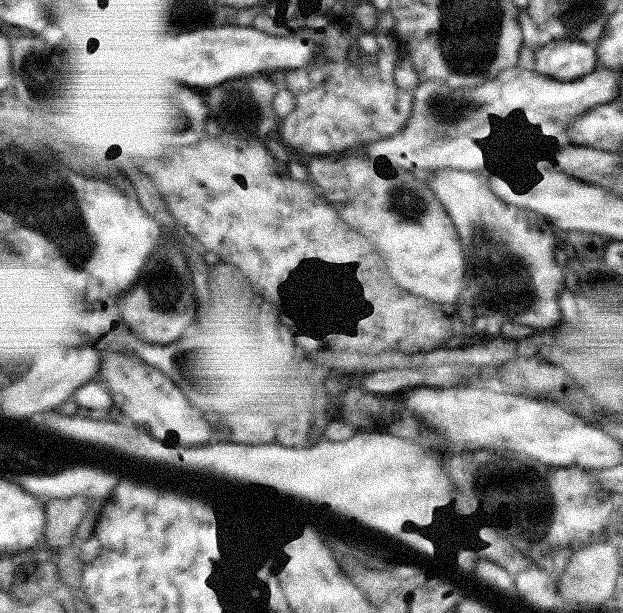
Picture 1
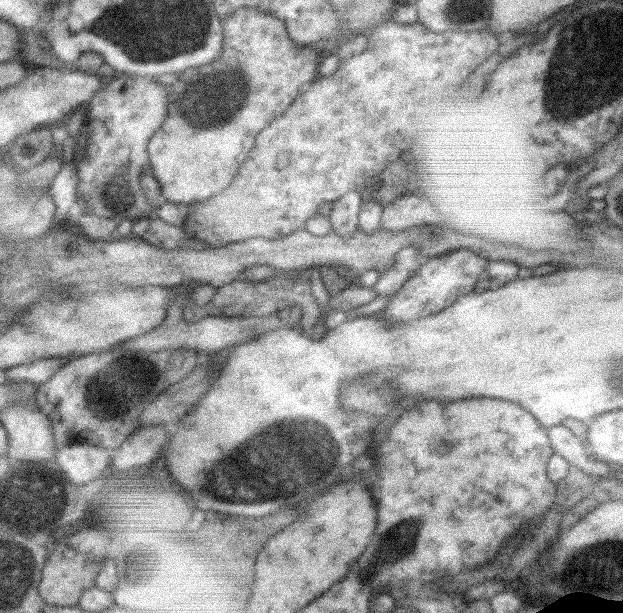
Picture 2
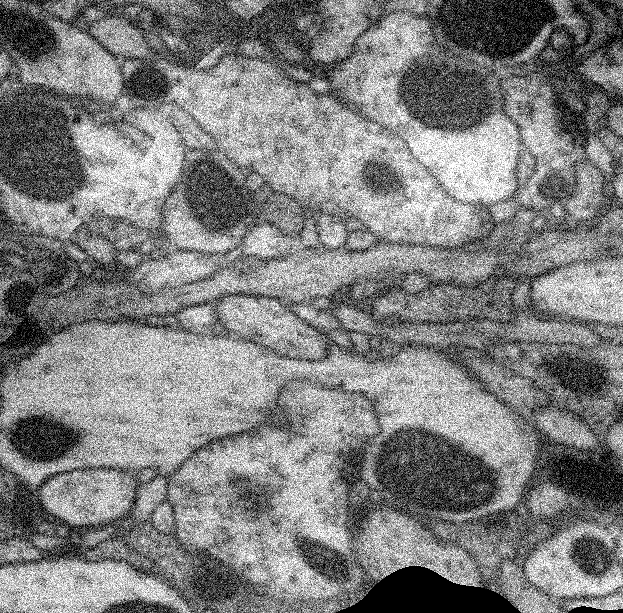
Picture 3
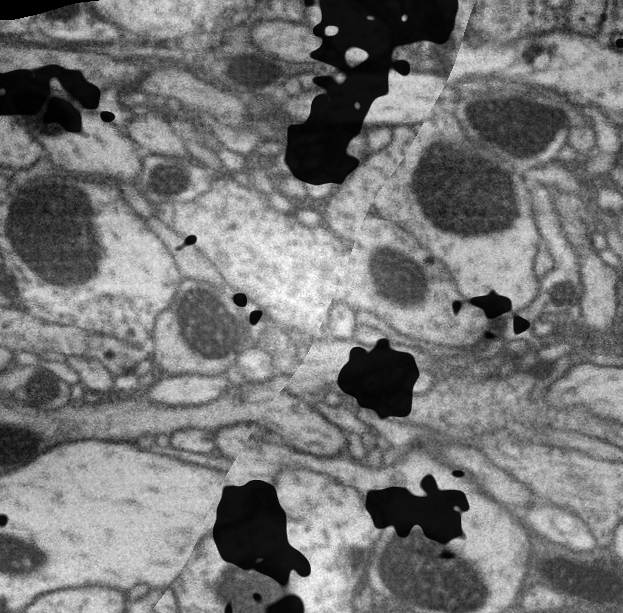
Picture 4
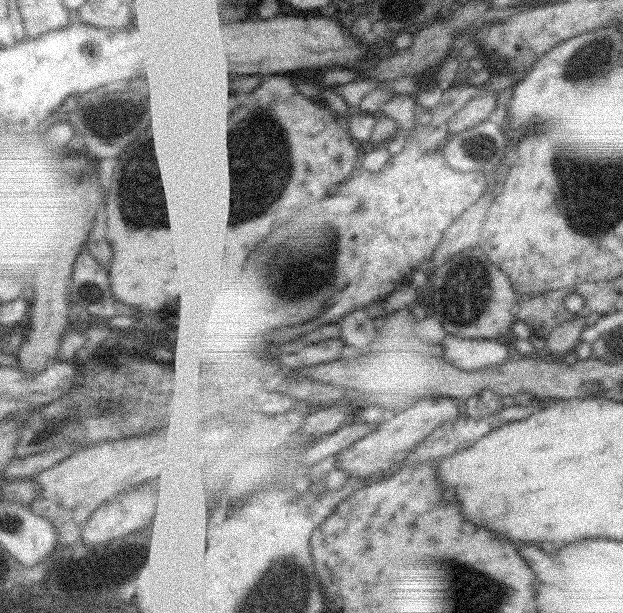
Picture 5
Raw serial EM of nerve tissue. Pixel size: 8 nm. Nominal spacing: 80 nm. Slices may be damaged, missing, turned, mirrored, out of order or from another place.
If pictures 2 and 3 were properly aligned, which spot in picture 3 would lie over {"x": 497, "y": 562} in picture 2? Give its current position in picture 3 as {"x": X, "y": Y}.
{"x": 236, "y": 603}

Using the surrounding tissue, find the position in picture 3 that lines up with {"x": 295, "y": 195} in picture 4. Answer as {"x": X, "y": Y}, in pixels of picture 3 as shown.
{"x": 296, "y": 65}

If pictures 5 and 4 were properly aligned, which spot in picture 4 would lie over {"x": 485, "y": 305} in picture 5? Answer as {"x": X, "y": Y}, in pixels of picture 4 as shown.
{"x": 185, "y": 339}

